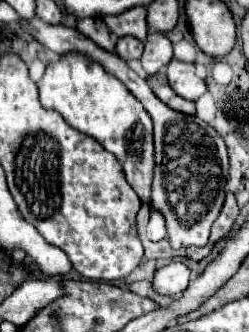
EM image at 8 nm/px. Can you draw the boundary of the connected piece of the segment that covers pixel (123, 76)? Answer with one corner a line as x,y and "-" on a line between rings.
39,17
27,19
25,23
29,29
33,29
33,37
47,49
55,51
57,55
79,51
99,61
105,67
105,71
121,79
125,87
141,101
141,105
153,119
153,139
155,139
155,177
151,183
151,207
165,217
167,237
173,249
181,249
189,245
203,247
209,241
211,225
217,219
225,201
225,181
229,171
225,141
217,135
217,131
213,131
211,125
207,125
199,117
181,115
171,107
167,107
165,103
161,103
147,85
147,79
139,77
119,55
103,51
91,39
81,35
77,29
65,27
63,23
59,25
43,23

